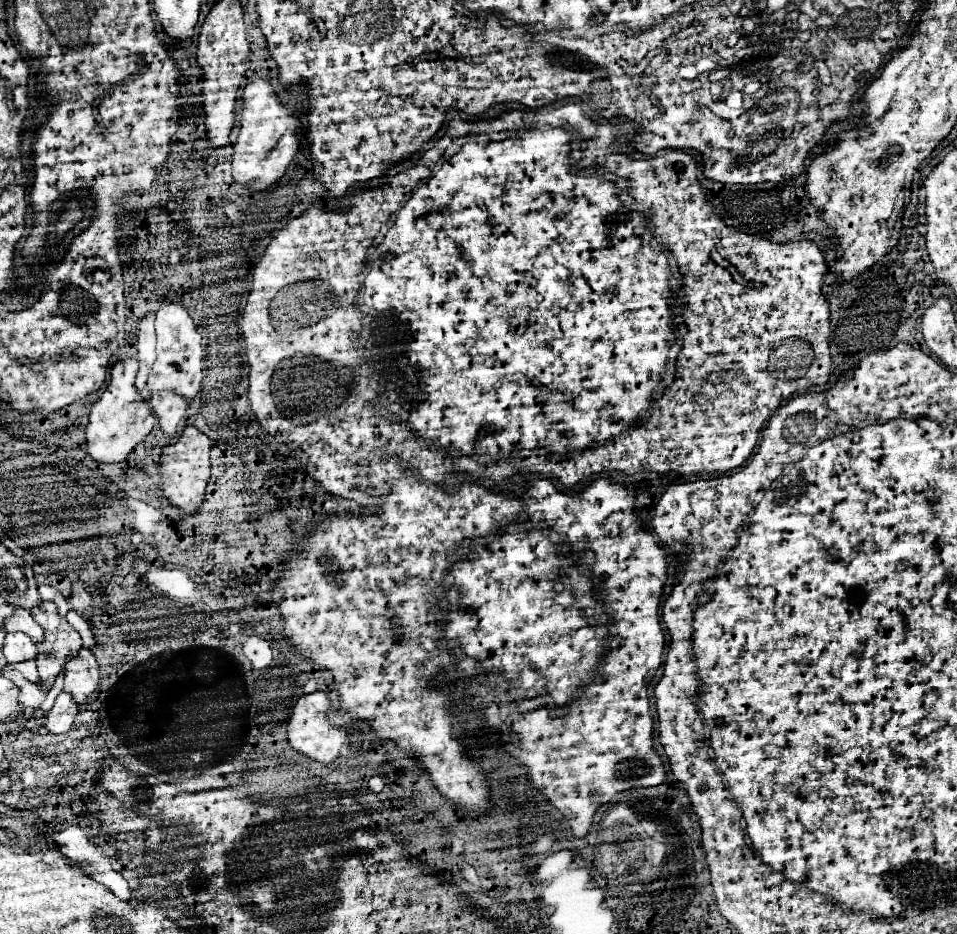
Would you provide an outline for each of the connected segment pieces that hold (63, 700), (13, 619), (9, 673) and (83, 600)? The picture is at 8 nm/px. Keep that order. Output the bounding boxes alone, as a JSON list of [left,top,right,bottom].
[[45,693,77,735],[3,609,43,641],[3,669,48,708],[69,583,91,613]]

